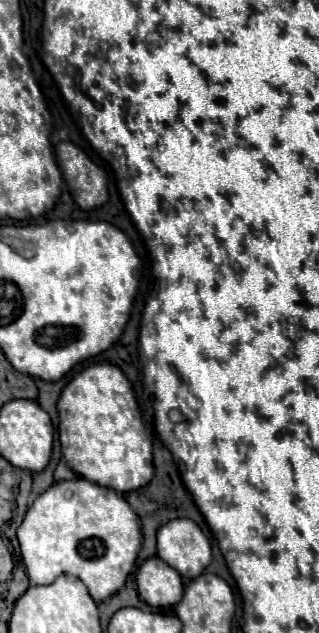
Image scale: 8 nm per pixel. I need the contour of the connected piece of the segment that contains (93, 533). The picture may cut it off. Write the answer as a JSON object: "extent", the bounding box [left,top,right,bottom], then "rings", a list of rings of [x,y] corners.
{"extent":[16,478,142,602],"rings":[[[86,478],[56,482],[46,492],[42,492],[28,508],[20,528],[16,530],[16,536],[26,574],[34,584],[52,584],[60,574],[72,574],[86,584],[94,602],[104,602],[106,598],[114,596],[118,590],[124,588],[126,578],[132,572],[138,552],[142,548],[142,530],[138,514],[128,506],[124,496],[116,494],[110,488],[102,488]]]}

